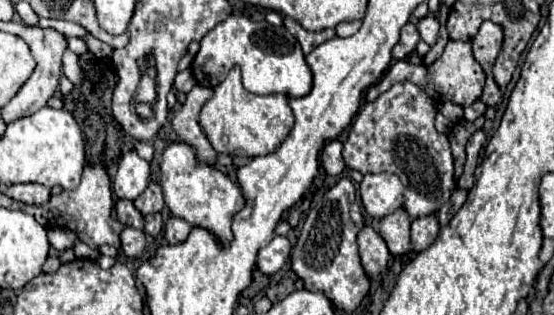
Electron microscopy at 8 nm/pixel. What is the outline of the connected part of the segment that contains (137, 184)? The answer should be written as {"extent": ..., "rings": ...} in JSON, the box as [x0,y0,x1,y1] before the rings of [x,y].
{"extent":[112,151,150,201],"rings":[[[126,151],[118,163],[112,189],[116,197],[134,201],[150,183],[150,163],[136,155],[136,151]]]}

